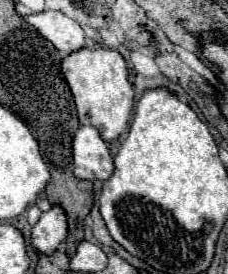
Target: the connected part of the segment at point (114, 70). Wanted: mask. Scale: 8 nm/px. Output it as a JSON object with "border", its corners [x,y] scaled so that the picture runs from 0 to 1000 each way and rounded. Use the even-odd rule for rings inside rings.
{"border":[[[412,164],[412,179],[368,172],[333,193],[307,193],[281,223],[272,223],[272,266],[307,310],[307,332],[325,347],[325,383],[342,405],[342,434],[360,456],[395,456],[412,471],[439,478],[456,515],[509,515],[553,471],[561,471],[561,442],[579,420],[579,383],[588,383],[588,318],[561,296],[561,245],[544,208],[518,186],[491,179],[456,179],[439,164]]]}

